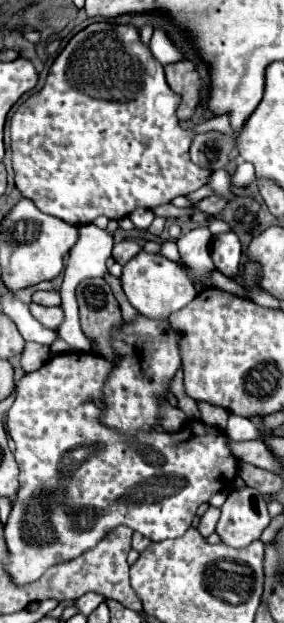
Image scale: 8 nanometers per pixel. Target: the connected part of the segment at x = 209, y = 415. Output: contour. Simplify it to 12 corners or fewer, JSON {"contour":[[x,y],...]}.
{"contour":[[199,403],[201,421],[225,431],[225,409]]}

